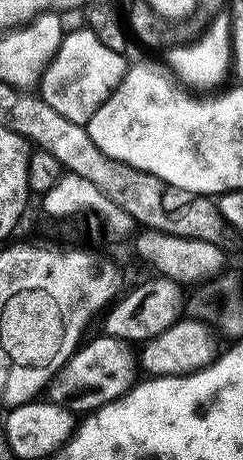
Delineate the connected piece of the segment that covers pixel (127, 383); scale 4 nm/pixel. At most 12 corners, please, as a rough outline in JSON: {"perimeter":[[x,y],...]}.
{"perimeter":[[105,336],[75,349],[49,401],[93,412],[140,378],[131,343]]}

